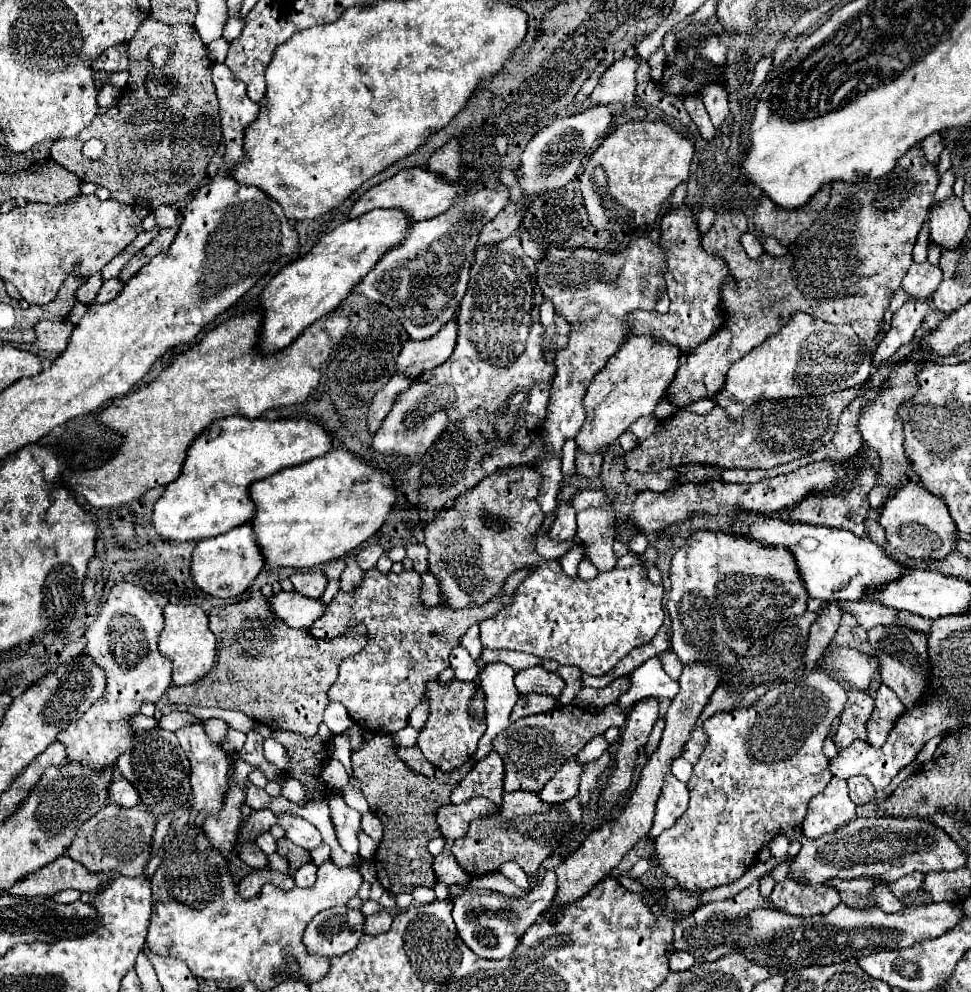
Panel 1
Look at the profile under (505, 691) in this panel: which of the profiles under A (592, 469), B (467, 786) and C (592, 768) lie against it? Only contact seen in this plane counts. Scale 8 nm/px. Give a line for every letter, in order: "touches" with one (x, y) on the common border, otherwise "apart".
A: apart
B: touches (485, 755)
C: apart

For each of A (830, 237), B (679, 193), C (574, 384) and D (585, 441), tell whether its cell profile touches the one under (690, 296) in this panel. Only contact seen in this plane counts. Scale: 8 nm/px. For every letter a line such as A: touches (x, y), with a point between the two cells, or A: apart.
A: touches (719, 291)
B: touches (678, 206)
C: touches (668, 264)
D: touches (659, 341)

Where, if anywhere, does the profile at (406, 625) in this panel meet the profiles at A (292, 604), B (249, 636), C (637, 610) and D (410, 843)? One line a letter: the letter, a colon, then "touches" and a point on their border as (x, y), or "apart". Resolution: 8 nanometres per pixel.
A: touches (316, 618)
B: touches (346, 656)
C: touches (493, 599)
D: touches (384, 733)

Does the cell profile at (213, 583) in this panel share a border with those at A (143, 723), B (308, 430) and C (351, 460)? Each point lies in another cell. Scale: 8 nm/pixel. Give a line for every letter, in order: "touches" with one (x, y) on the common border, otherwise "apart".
A: apart
B: touches (224, 532)
C: touches (258, 543)

